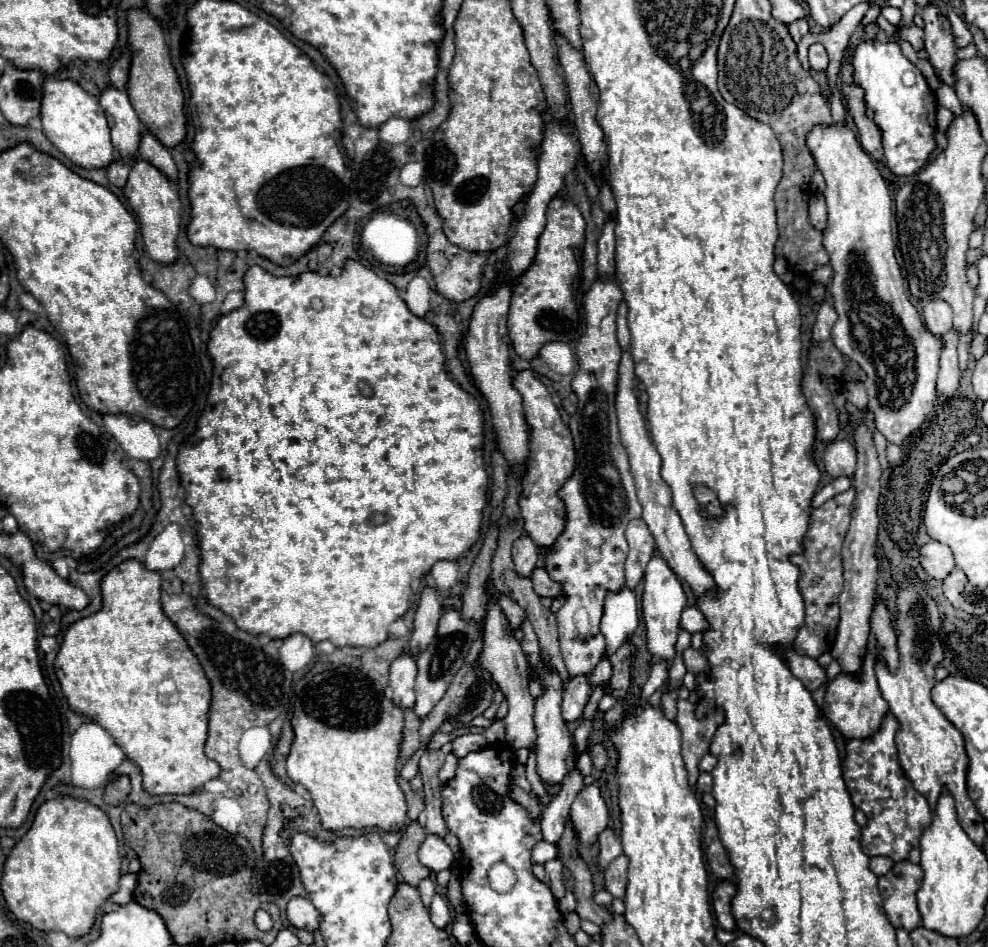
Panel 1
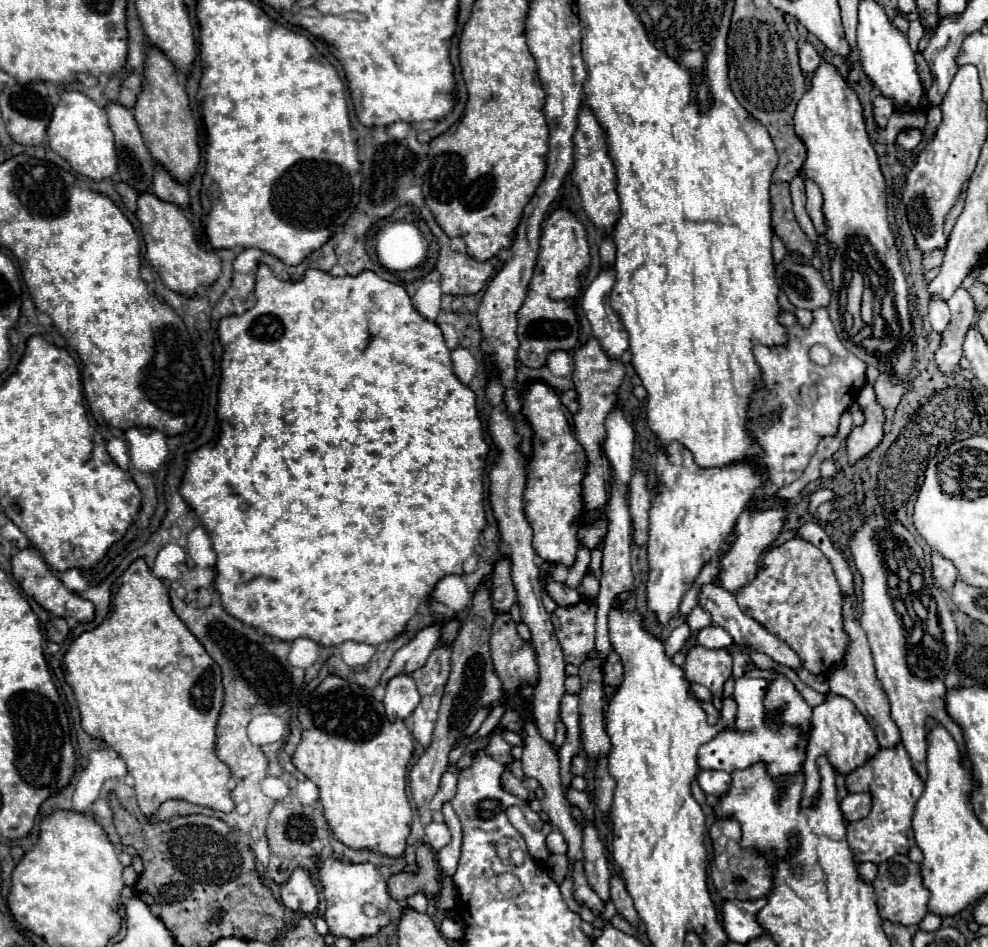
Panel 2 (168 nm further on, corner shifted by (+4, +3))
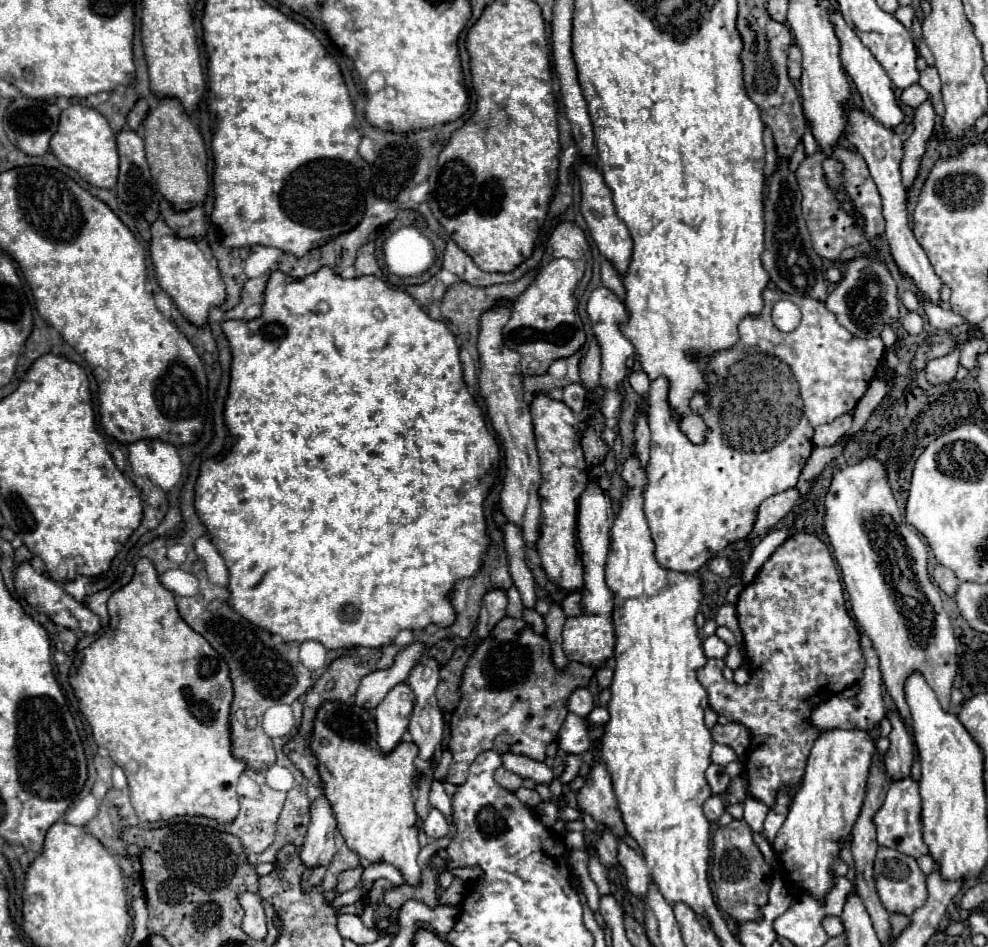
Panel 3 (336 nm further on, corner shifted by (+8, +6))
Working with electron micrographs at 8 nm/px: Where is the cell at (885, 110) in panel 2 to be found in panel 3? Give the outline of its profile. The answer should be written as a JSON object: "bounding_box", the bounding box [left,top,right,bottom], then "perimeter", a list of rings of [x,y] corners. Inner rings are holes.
{"bounding_box":[900,83,926,107],"perimeter":[[[914,83],[914,85],[910,85],[910,87],[906,87],[902,93],[900,93],[900,101],[904,103],[904,105],[908,105],[908,107],[916,107],[916,105],[920,105],[924,99],[926,99],[926,91],[918,85],[918,83]]]}

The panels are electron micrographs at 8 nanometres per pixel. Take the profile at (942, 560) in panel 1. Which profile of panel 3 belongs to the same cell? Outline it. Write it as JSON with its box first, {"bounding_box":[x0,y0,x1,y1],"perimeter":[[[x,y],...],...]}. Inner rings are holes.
{"bounding_box":[932,565,960,597],"perimeter":[[[936,565],[932,577],[934,577],[934,581],[938,583],[938,587],[940,587],[946,595],[954,597],[954,593],[956,593],[960,581],[958,581],[958,577],[954,575],[952,569],[948,569],[948,567],[944,567],[944,565]]]}

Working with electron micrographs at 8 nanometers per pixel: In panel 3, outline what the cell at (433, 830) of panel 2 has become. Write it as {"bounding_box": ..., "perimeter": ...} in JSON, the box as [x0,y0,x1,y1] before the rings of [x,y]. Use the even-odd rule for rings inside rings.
{"bounding_box":[422,809,448,839],"perimeter":[[[432,809],[430,815],[428,815],[426,821],[424,821],[422,831],[424,831],[430,839],[440,839],[440,837],[444,837],[444,835],[448,833],[448,823],[446,823],[444,815],[442,815],[438,809]]]}

